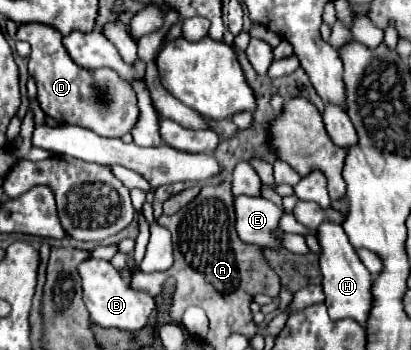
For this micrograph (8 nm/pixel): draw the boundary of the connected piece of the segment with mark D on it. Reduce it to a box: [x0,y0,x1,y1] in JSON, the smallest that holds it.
[16,23,140,139]

